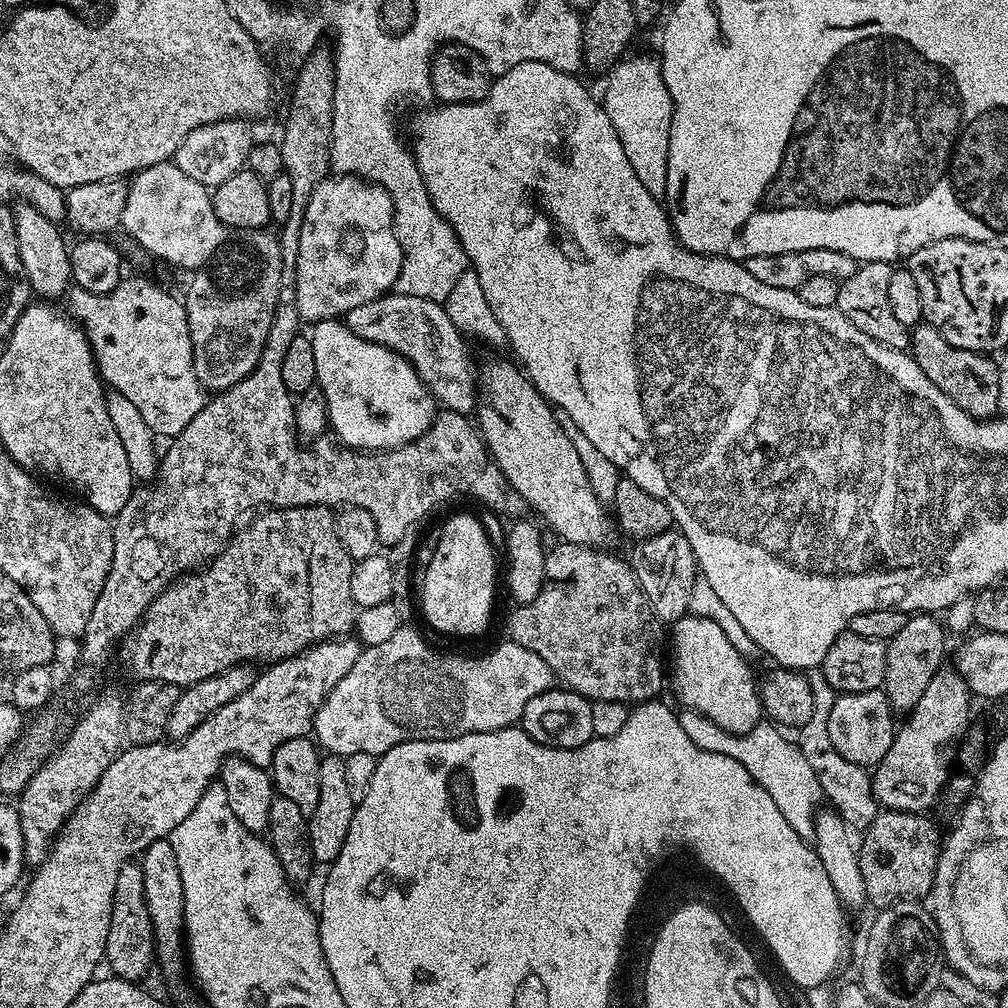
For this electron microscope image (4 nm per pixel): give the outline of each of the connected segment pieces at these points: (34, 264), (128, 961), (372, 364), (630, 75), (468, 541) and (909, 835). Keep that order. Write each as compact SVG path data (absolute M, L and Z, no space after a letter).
M23 202L17 203L11 209L10 221L12 220L11 235L18 242L18 254L22 258L24 276L28 279L29 289L36 292L37 297L48 302L56 302L60 295L69 291L72 284L72 271L70 270L70 244L64 241L60 233L61 225L57 221L46 218L46 214L38 214L34 206Z
M129 862L118 870L118 882L114 886L114 902L110 910L110 934L106 934L104 960L112 967L113 977L135 982L143 981L143 976L154 965L156 942L152 938L150 910L146 910L146 889L142 883L139 863Z
M339 319L335 320L317 320L311 325L310 339L314 346L314 366L316 367L316 384L324 392L326 406L328 407L327 423L331 431L336 431L335 439L345 448L354 448L366 452L387 452L390 448L401 448L404 444L414 442L422 433L432 425L438 411L437 401L434 399L428 387L418 378L418 374L410 366L406 358L402 358L397 352L391 352L386 346L378 346L374 342L366 342L366 338L358 338Z
M659 55L631 56L613 64L607 73L608 85L604 88L602 103L610 122L614 122L614 130L618 130L622 150L626 150L630 166L634 166L638 182L642 182L652 196L660 198L666 190L672 99L662 78Z
M452 516L445 522L444 528L439 529L438 550L434 550L434 559L430 561L430 566L422 573L424 585L420 588L420 608L424 611L424 616L428 619L428 624L432 628L437 628L440 632L445 632L448 636L476 636L488 624L488 619L492 616L492 603L496 600L496 556L492 553L492 544L488 541L488 532L472 516Z
M880 810L870 826L862 832L858 844L862 878L866 881L868 904L876 910L886 909L900 900L919 901L932 891L942 847L942 832L936 829L931 815L919 812Z

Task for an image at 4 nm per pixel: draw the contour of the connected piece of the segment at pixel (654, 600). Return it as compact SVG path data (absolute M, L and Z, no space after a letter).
M673 530L658 534L658 538L641 540L630 555L630 563L654 614L665 625L671 626L676 620L689 615L690 596L698 577L694 550L683 532Z

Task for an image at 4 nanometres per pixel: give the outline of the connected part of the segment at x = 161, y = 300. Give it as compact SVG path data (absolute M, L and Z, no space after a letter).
M144 276L121 279L120 284L110 290L110 294L90 294L90 290L73 287L71 296L71 315L83 328L88 344L92 347L92 356L96 360L101 381L111 391L130 398L130 402L134 402L134 406L142 414L146 426L150 426L157 437L171 438L186 430L187 424L194 419L194 414L198 414L198 410L202 410L206 403L206 389L194 374L190 326L183 303Z

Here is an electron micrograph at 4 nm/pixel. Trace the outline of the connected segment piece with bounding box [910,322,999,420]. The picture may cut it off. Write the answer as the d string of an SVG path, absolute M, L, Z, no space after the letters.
M923 322L911 329L910 355L918 366L922 366L922 374L926 374L926 378L930 378L930 382L934 382L934 386L954 402L954 406L966 410L966 414L976 420L987 420L997 415L999 370L991 355L950 346L935 326Z

